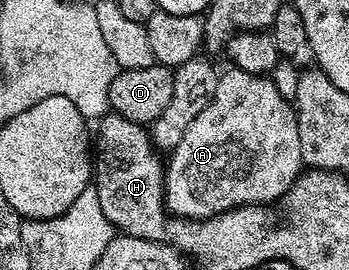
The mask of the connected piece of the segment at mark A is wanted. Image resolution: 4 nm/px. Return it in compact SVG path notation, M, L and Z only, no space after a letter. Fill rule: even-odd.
M234 66L228 69L227 73L224 71L220 75L209 106L193 118L189 130L185 130L185 138L170 149L171 161L166 161L163 174L163 194L165 207L172 217L207 220L247 204L270 205L283 197L296 177L304 171L301 134L292 101L286 100L267 76L249 74Z

